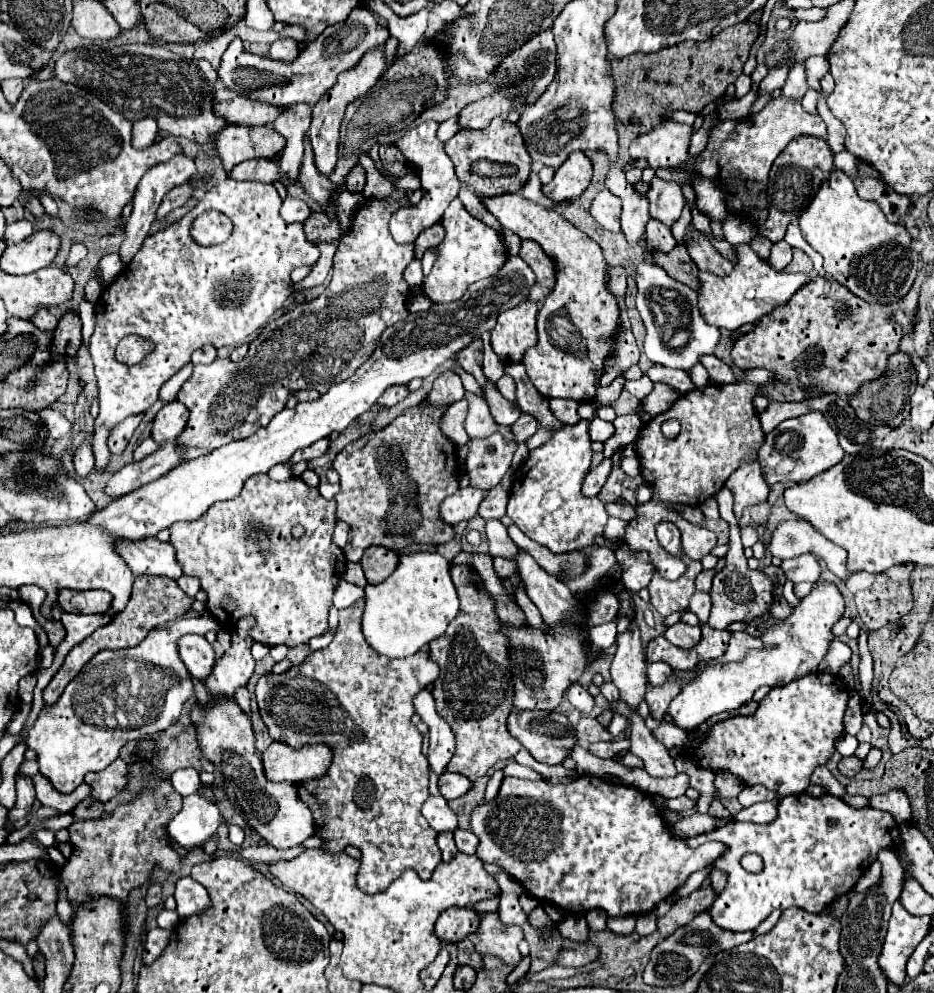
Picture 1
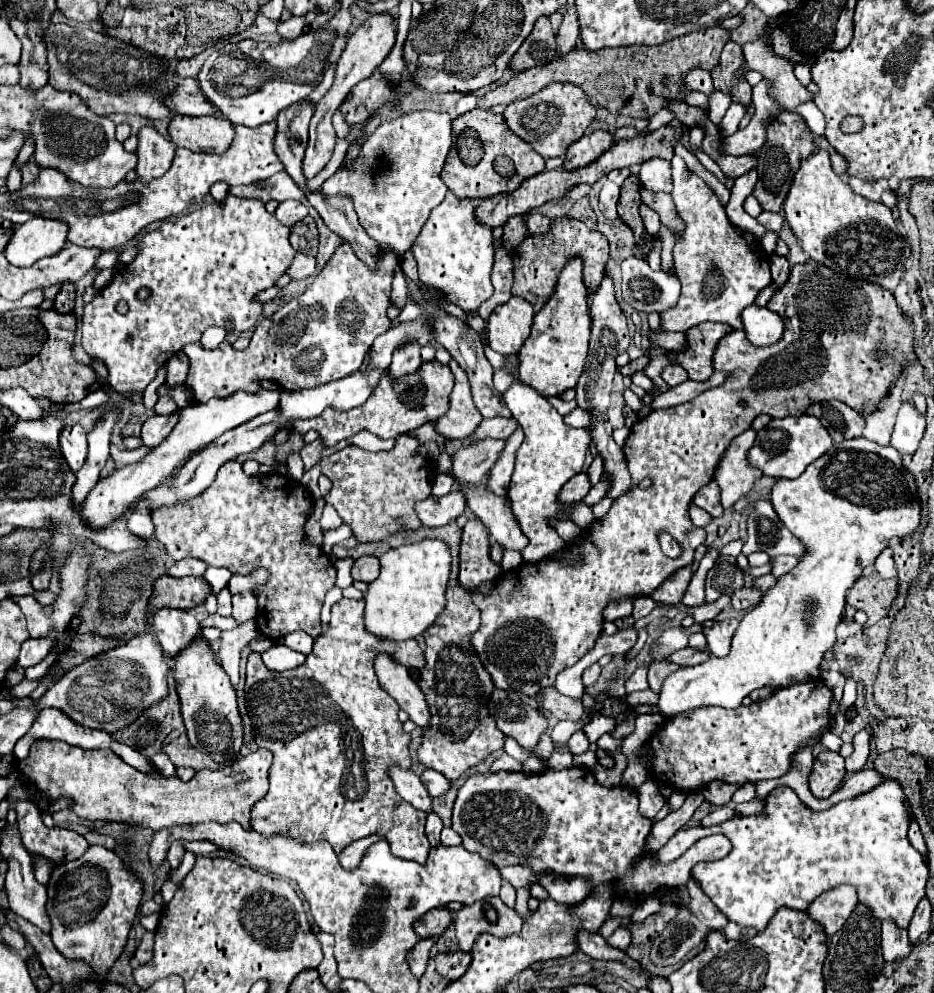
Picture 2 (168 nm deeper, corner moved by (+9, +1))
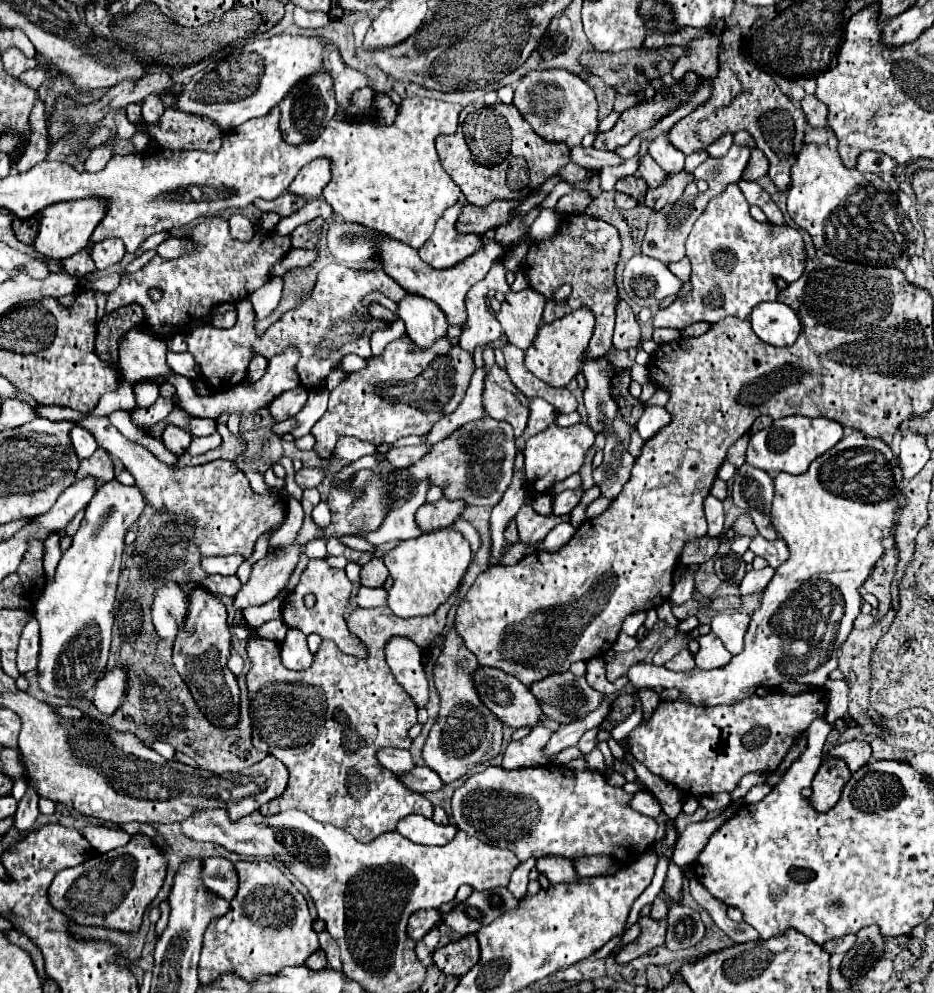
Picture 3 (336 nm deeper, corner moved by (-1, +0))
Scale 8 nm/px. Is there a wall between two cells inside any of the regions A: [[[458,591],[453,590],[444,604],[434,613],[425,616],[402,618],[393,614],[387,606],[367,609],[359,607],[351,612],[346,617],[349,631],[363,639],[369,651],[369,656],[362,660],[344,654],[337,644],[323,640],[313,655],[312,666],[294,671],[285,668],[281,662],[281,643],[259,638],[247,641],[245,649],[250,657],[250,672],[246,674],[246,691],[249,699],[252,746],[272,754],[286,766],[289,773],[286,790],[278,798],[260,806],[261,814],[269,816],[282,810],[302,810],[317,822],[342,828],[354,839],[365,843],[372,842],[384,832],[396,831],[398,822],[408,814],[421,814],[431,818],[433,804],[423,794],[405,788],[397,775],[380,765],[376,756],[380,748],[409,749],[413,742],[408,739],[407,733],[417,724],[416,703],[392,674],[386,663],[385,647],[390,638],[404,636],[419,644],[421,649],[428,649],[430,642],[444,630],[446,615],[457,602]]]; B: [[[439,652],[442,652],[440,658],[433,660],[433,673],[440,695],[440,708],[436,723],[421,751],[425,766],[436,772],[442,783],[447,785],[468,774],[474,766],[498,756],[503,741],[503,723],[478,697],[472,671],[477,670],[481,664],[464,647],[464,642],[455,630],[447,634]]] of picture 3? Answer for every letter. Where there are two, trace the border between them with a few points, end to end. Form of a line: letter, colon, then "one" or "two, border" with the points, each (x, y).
A: one
B: one

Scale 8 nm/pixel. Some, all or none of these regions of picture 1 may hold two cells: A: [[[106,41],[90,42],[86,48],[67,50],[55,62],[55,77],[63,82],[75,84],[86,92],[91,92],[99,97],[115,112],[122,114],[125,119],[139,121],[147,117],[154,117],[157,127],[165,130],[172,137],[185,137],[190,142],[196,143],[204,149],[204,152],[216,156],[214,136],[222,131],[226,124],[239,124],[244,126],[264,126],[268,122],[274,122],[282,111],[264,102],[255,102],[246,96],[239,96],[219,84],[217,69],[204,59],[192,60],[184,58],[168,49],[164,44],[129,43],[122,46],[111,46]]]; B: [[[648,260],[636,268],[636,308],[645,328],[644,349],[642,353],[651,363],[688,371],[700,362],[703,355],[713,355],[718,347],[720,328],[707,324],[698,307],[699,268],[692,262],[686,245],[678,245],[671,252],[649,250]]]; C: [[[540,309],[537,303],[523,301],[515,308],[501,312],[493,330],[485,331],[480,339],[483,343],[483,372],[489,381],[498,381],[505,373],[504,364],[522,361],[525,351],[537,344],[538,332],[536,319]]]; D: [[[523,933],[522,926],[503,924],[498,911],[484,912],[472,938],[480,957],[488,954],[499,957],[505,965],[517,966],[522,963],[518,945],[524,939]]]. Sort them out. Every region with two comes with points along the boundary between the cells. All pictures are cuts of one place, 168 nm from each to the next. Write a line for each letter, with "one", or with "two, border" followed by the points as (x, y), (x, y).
A: two, border (218, 83), (213, 92), (213, 110), (226, 123)
B: two, border (648, 259), (662, 267), (675, 279), (686, 283), (695, 290)
C: two, border (490, 331), (490, 346), (504, 363)
D: one

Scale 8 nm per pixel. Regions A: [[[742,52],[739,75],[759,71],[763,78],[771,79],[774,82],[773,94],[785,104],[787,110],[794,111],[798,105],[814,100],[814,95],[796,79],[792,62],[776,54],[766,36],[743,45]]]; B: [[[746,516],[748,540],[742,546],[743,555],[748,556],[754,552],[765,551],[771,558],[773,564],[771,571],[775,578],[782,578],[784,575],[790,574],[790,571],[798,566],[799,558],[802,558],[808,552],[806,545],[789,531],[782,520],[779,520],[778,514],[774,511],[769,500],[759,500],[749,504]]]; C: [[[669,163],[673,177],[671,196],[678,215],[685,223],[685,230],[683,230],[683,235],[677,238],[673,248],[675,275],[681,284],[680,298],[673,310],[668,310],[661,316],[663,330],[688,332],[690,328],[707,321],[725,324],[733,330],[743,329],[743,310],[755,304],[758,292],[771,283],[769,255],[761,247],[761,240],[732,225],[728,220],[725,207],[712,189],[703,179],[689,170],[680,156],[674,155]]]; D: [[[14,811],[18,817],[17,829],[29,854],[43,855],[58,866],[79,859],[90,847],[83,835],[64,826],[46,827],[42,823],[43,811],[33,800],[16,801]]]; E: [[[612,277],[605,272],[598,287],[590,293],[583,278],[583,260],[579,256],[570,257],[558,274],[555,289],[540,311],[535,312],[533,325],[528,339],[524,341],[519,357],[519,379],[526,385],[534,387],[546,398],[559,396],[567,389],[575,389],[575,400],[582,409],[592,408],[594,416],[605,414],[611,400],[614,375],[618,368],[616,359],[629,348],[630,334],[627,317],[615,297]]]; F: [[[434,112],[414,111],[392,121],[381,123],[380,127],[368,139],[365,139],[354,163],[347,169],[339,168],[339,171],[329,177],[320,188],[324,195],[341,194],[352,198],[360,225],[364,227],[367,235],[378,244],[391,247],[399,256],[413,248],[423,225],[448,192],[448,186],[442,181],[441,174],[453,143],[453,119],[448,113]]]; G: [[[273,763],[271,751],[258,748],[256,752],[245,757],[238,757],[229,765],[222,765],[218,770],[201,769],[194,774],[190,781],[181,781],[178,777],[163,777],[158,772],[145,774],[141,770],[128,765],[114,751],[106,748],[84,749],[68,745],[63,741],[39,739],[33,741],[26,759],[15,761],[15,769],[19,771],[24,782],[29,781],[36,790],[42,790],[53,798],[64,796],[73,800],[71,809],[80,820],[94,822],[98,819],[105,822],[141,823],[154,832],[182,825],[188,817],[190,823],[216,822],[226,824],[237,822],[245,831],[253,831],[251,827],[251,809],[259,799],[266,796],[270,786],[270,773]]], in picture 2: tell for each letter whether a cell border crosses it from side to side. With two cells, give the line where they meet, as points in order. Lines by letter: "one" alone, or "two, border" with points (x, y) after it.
A: one
B: two, border (799, 557), (784, 554), (771, 558)
C: one
D: one
E: two, border (590, 293), (588, 305), (591, 325), (588, 350), (583, 370), (575, 388)
F: one
G: one

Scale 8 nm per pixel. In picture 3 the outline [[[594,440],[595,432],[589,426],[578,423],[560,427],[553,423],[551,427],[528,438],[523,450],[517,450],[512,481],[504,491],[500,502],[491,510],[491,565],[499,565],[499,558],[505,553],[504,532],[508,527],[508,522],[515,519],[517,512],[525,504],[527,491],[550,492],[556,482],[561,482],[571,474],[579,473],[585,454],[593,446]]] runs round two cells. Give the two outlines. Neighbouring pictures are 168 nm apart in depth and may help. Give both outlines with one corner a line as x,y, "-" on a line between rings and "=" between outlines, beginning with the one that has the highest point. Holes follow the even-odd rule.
553,423
551,427
528,438
522,450
525,458
527,491
550,492
556,482
561,482
571,474
579,473
585,454
593,446
594,440
595,432
581,423
568,427
560,427
=
517,450
512,481
504,491
500,502
491,510
491,565
499,565
499,558
505,553
504,532
508,527
508,522
515,519
517,512
525,504
526,494
525,458
523,451

